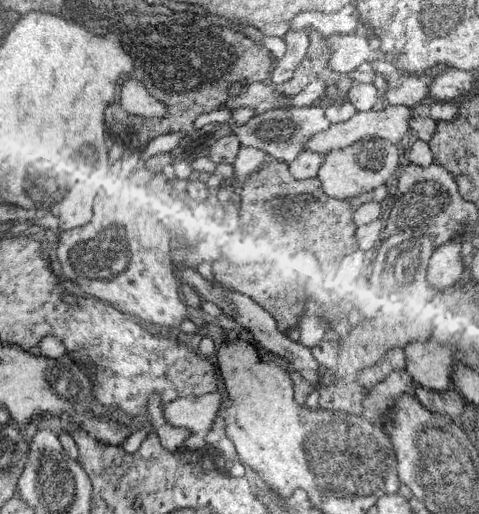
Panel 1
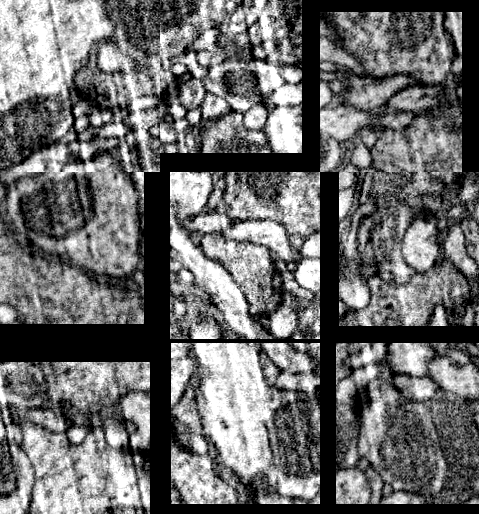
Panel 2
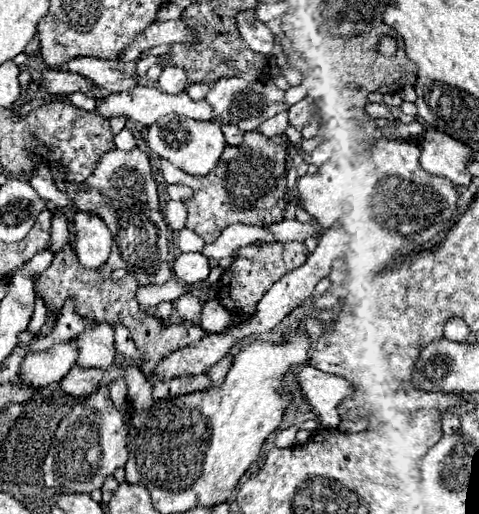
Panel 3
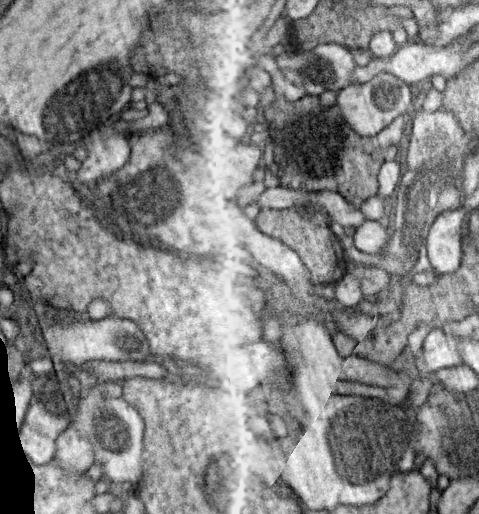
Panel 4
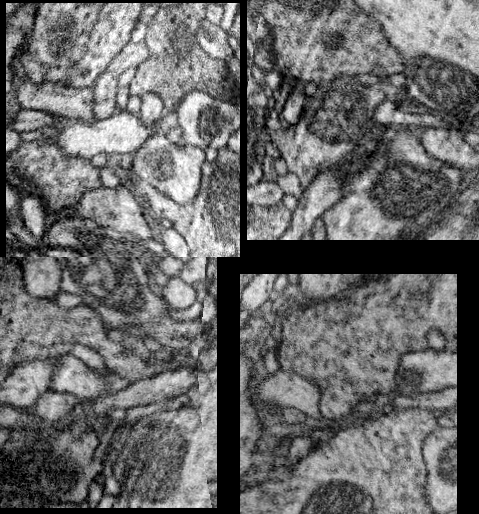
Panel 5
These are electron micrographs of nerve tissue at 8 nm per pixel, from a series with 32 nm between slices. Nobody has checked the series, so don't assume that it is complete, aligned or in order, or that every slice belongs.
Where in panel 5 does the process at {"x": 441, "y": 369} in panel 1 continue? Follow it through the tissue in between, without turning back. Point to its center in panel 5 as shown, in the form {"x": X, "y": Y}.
{"x": 76, "y": 377}

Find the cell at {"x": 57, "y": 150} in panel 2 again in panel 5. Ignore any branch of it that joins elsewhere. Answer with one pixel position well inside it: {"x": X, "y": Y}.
{"x": 446, "y": 146}

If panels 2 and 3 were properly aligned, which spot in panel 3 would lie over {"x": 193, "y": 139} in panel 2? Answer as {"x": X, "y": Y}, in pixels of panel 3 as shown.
{"x": 291, "y": 161}

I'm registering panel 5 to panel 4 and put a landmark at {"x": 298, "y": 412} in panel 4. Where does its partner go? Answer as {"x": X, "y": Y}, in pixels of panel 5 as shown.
{"x": 257, "y": 436}

